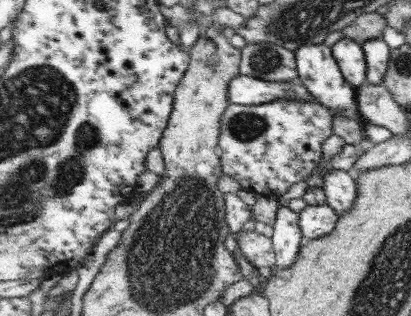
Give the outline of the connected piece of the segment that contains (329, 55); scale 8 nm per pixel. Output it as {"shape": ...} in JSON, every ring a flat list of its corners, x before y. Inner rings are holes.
{"shape":[[306,44,296,49,298,81,320,102,330,109,351,109,357,106,357,87,353,86,342,73,334,57,332,47,322,44]]}

